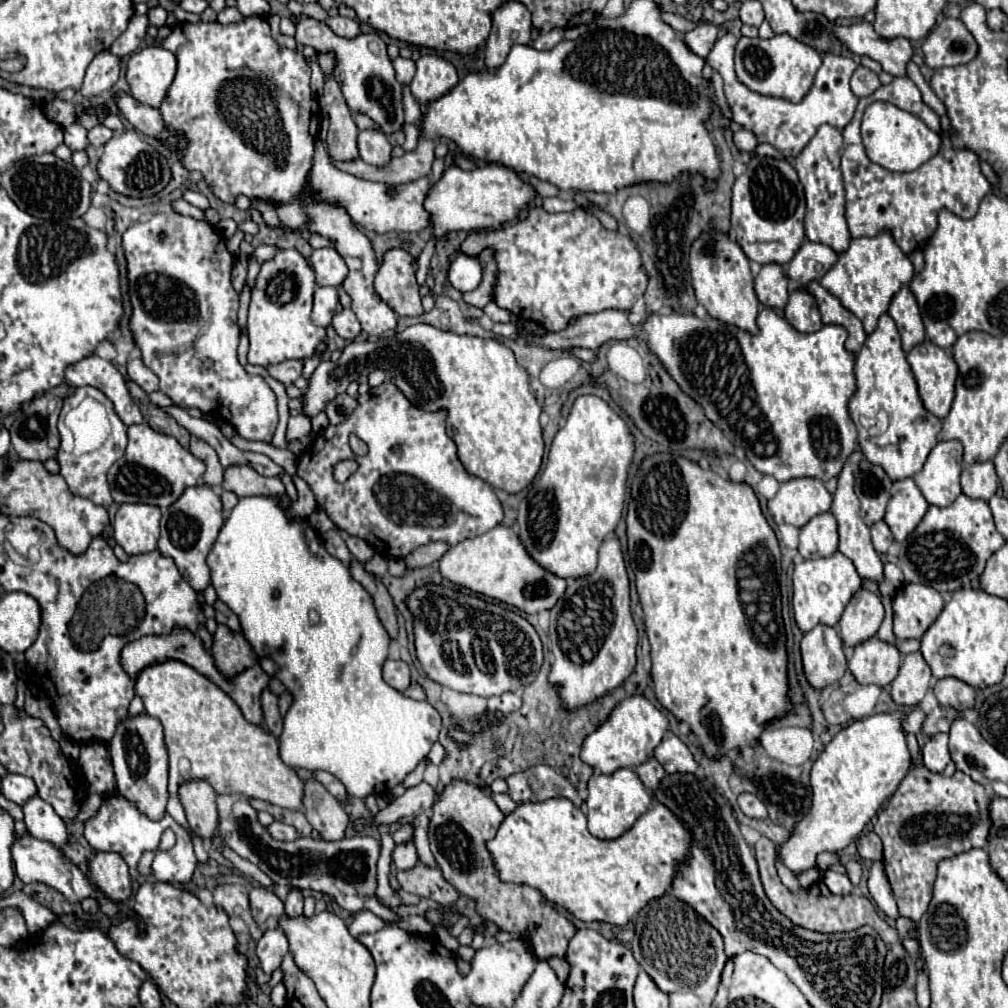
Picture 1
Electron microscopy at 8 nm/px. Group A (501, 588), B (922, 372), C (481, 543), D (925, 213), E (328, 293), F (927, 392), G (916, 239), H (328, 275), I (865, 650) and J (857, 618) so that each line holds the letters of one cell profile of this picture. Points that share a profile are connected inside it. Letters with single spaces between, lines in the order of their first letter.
A C
B F
D G
E
H
I
J

